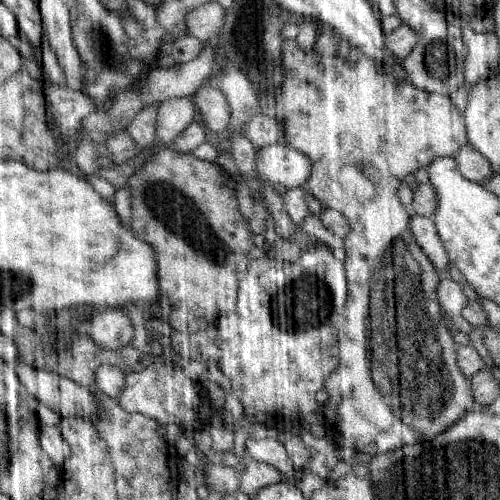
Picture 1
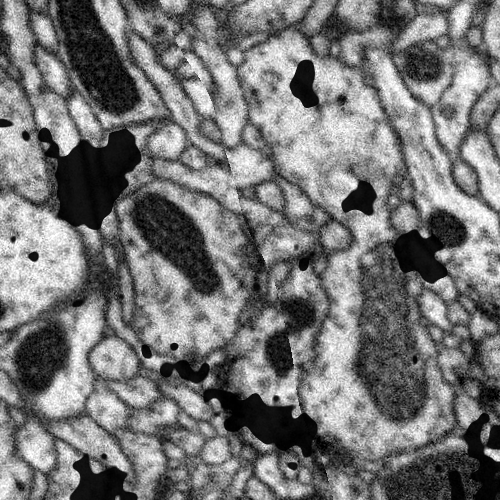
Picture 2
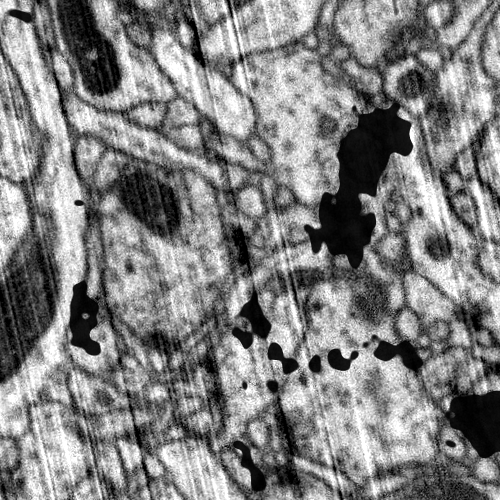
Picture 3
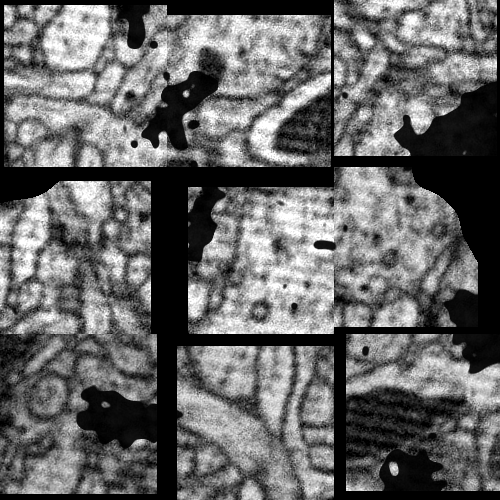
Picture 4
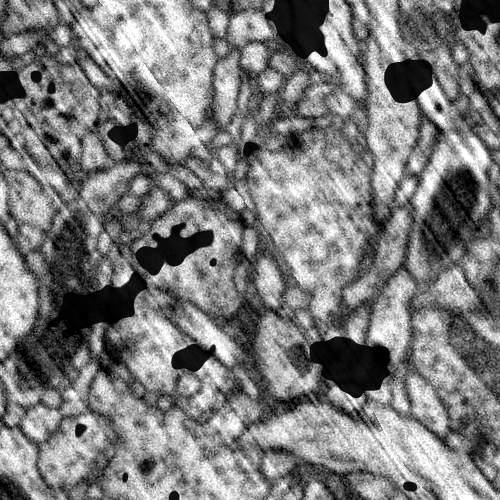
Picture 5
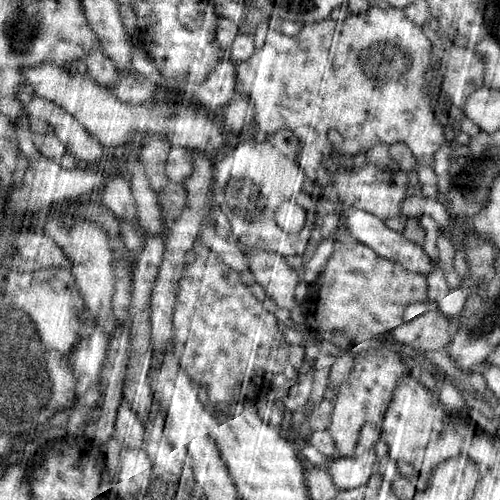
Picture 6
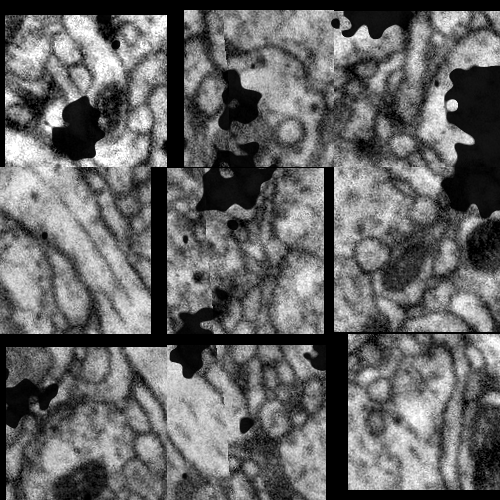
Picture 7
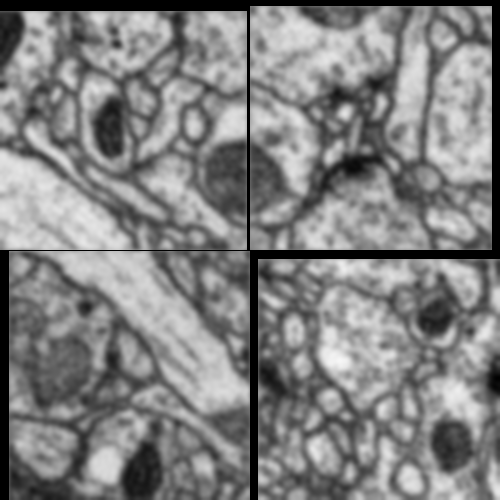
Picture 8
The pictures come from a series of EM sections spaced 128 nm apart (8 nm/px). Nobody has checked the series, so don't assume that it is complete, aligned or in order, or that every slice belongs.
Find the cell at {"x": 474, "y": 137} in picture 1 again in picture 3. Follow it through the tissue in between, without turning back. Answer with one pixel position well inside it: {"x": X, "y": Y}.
{"x": 493, "y": 224}

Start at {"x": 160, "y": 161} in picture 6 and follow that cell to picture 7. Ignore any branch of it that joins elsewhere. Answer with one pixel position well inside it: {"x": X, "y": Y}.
{"x": 152, "y": 71}

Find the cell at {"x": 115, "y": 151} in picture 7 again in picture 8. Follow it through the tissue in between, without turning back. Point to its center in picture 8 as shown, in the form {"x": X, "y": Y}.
{"x": 178, "y": 94}

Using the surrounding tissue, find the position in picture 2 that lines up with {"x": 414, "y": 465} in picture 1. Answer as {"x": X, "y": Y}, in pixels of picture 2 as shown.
{"x": 396, "y": 467}

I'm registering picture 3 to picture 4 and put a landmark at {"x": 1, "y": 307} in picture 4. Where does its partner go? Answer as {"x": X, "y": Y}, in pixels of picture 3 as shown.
{"x": 477, "y": 190}

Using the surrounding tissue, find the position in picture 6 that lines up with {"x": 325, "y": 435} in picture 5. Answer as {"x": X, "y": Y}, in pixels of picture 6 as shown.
{"x": 203, "y": 123}

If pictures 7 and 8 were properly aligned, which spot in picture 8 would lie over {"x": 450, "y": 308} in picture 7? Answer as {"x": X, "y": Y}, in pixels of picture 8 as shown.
{"x": 486, "y": 337}

